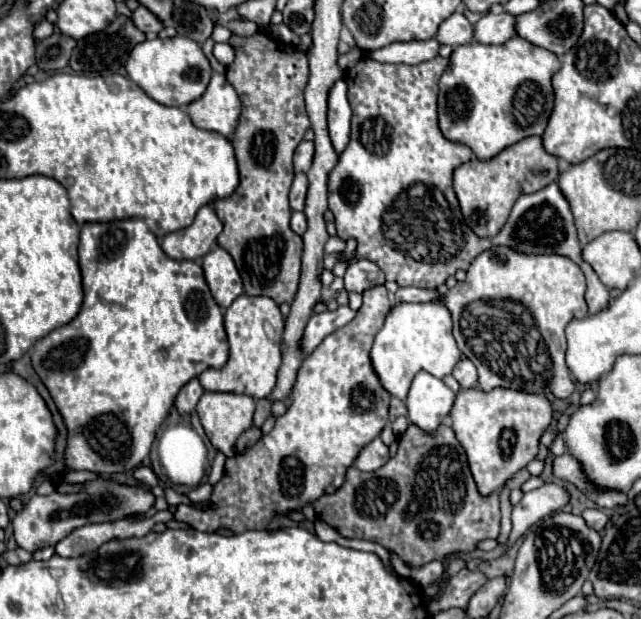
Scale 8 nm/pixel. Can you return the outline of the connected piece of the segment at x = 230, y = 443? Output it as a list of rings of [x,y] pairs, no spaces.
[[[206,391],[196,413],[210,443],[226,457],[232,457],[236,439],[252,425],[254,399],[244,393]]]

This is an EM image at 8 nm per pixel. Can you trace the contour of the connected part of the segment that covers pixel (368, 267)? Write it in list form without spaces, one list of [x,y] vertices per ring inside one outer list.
[[[356,259],[348,265],[344,273],[344,289],[354,293],[364,293],[376,285],[384,285],[382,269],[368,259]]]

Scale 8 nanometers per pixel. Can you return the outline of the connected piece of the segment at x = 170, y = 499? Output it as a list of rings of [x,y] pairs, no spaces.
[[[170,487],[164,489],[165,499],[169,505],[176,506],[180,503],[187,505],[193,504],[186,495],[178,494],[175,490]]]

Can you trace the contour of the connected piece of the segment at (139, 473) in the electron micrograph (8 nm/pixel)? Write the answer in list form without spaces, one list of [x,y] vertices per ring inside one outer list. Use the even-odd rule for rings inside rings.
[[[145,466],[138,467],[134,471],[134,478],[148,488],[153,488],[158,485],[158,478],[154,472]]]

